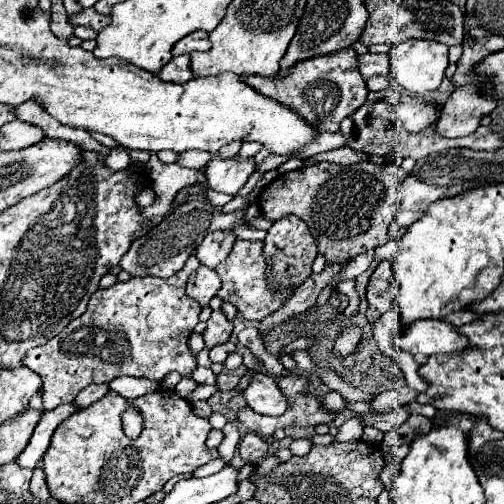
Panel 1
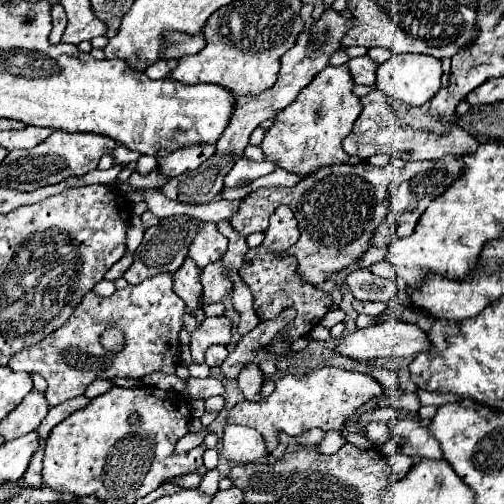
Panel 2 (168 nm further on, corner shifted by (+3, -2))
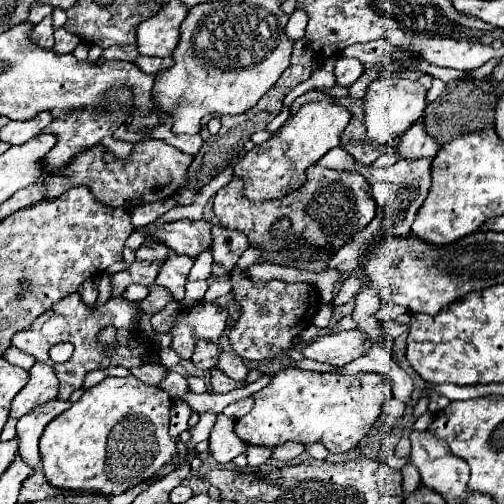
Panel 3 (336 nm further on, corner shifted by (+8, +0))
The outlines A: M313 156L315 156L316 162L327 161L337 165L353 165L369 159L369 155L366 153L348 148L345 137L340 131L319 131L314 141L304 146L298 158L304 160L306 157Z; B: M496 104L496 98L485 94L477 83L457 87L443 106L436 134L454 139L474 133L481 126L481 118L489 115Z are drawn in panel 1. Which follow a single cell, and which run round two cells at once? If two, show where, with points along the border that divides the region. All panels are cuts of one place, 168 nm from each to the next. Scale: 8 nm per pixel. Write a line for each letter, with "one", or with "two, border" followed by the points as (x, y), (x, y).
A: two, border (346, 147), (341, 146), (337, 149), (325, 150), (314, 155)
B: one

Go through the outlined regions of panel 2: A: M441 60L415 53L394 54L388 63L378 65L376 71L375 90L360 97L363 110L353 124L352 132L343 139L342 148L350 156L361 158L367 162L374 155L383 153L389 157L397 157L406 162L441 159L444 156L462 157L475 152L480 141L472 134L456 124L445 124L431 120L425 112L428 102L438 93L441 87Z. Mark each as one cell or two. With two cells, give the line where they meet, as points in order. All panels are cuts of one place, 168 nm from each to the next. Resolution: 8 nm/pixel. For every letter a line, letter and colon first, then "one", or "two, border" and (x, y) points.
A: two, border (375, 90), (379, 90), (391, 104), (403, 103), (410, 106), (424, 107)

